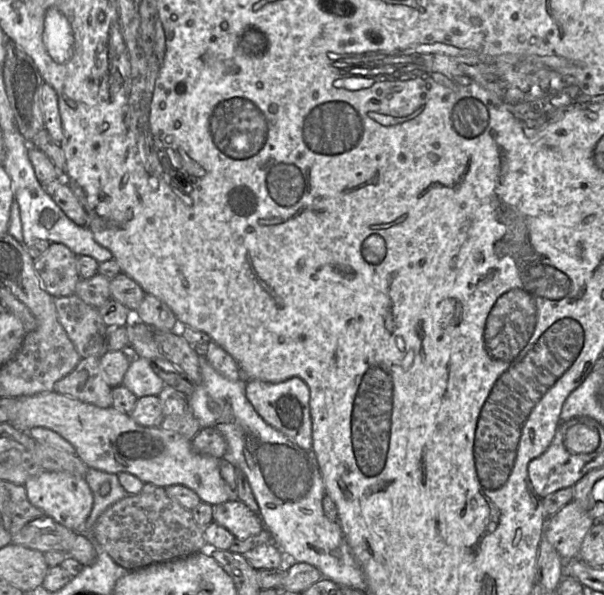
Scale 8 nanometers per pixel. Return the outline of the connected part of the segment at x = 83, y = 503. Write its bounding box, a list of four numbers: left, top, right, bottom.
[24,471,93,532]

